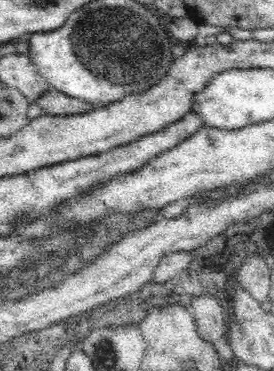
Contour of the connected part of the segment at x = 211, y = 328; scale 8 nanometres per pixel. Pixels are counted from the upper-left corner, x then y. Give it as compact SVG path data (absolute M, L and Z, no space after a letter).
M195 297L189 311L195 316L197 332L205 341L214 344L225 337L227 320L224 319L223 309L215 301L215 297Z

